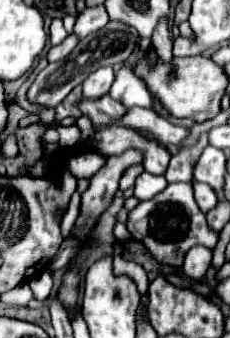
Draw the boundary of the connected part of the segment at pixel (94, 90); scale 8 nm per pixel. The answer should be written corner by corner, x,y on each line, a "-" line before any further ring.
102,67
102,69
96,69
92,75
88,75
88,79
82,83
84,89
82,89
82,95
86,99
96,99
96,97
102,97
110,91
112,87
112,81
114,81
114,71
112,67

